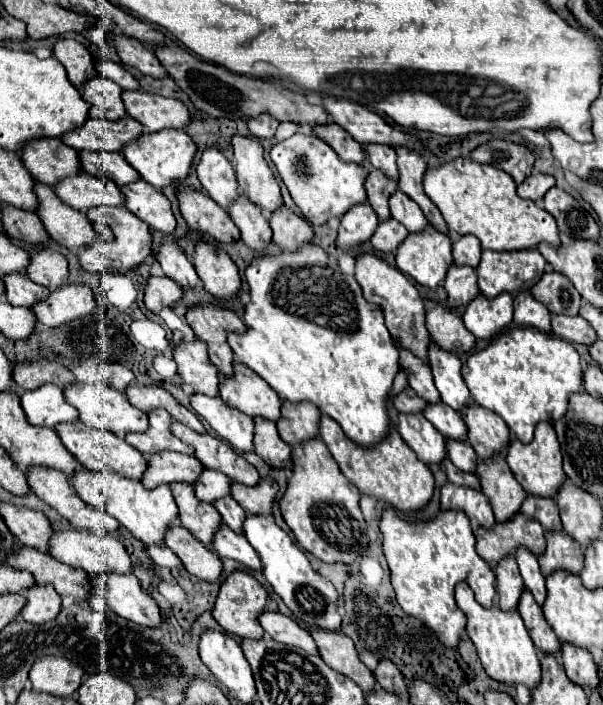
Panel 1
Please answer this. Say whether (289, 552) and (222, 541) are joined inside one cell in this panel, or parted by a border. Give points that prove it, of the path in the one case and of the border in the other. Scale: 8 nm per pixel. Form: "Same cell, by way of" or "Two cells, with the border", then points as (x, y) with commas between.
Two cells, with the border (243, 534), (261, 558), (262, 570)

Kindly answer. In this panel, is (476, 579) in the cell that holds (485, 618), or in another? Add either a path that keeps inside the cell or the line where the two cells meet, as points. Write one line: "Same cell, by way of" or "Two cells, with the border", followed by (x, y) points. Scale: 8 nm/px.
Two cells, with the border (458, 585), (460, 582), (467, 582), (467, 585), (474, 591), (475, 599), (483, 607), (489, 608), (496, 604)

